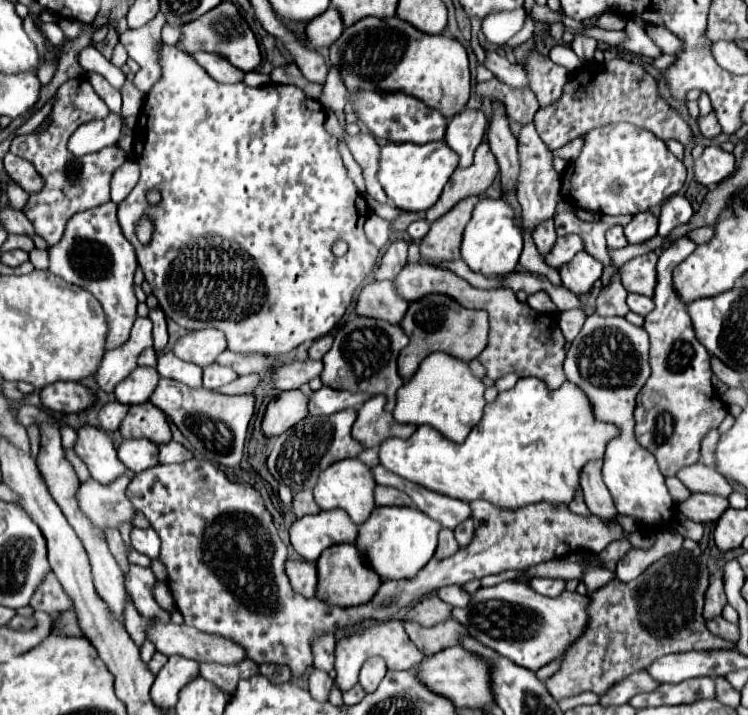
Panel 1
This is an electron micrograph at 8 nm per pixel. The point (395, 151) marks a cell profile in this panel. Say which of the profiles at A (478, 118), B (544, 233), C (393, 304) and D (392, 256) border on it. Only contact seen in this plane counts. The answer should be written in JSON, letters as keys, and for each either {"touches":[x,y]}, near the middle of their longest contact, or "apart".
{"A":{"touches":[452,150]},"B":"apart","C":"apart","D":"apart"}

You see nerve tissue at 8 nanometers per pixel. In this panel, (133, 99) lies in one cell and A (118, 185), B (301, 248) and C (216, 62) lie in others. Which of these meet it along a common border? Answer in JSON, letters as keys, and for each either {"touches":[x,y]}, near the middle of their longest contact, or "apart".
{"A":"apart","B":{"touches":[142,105]},"C":"apart"}

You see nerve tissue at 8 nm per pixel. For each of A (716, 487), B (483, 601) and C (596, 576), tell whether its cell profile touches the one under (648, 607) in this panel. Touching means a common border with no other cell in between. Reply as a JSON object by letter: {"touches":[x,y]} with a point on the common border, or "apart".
{"A":"apart","B":{"touches":[583,628]},"C":{"touches":[602,585]}}

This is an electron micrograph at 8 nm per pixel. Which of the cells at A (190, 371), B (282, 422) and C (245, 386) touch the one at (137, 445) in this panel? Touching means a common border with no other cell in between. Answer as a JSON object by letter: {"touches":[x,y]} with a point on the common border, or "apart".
{"A":"apart","B":"apart","C":"apart"}

